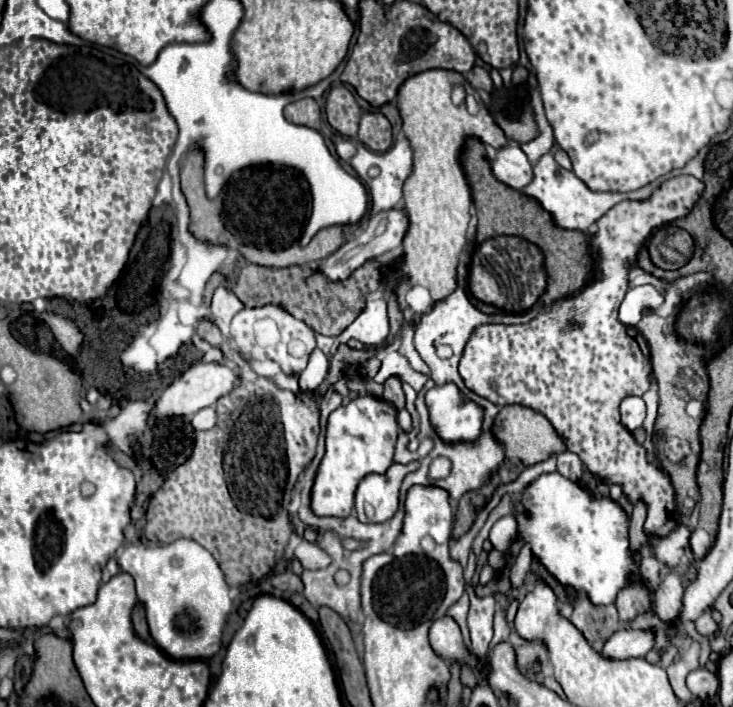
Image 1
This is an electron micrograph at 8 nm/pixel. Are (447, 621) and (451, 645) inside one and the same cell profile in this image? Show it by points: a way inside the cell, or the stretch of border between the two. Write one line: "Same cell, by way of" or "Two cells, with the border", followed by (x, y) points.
Same cell, by way of (449, 633)

